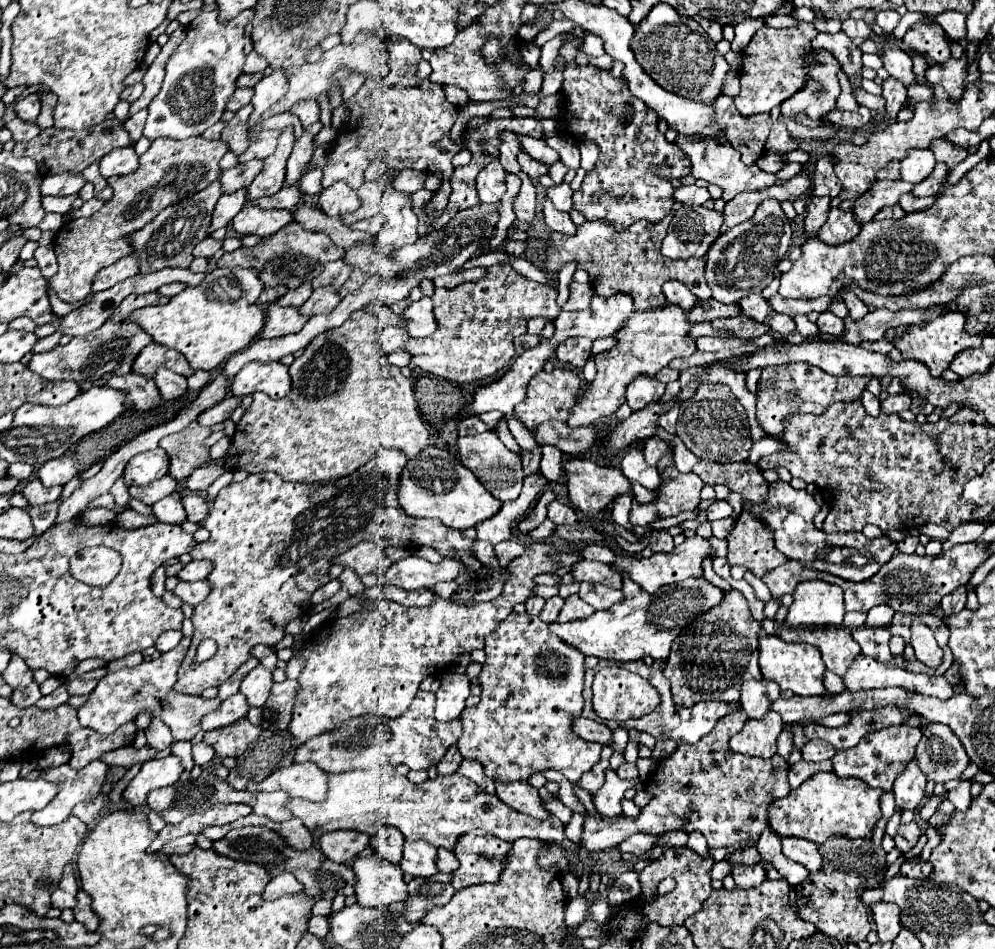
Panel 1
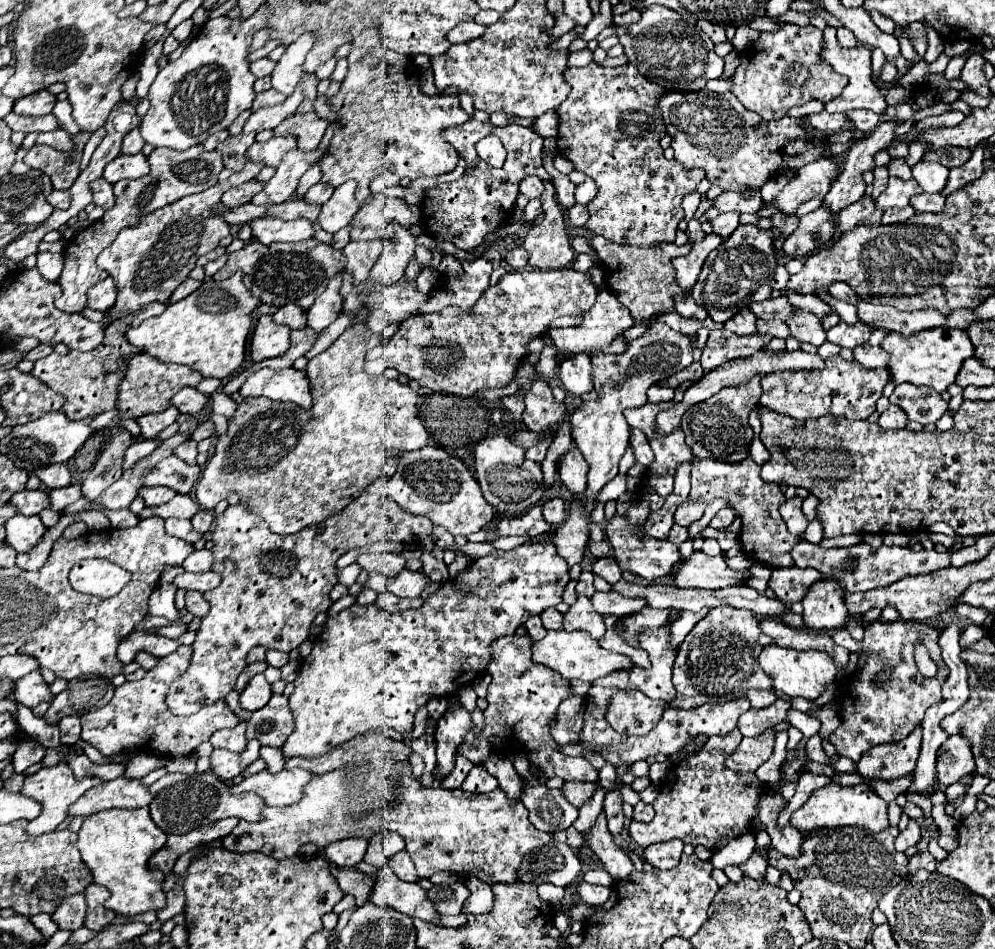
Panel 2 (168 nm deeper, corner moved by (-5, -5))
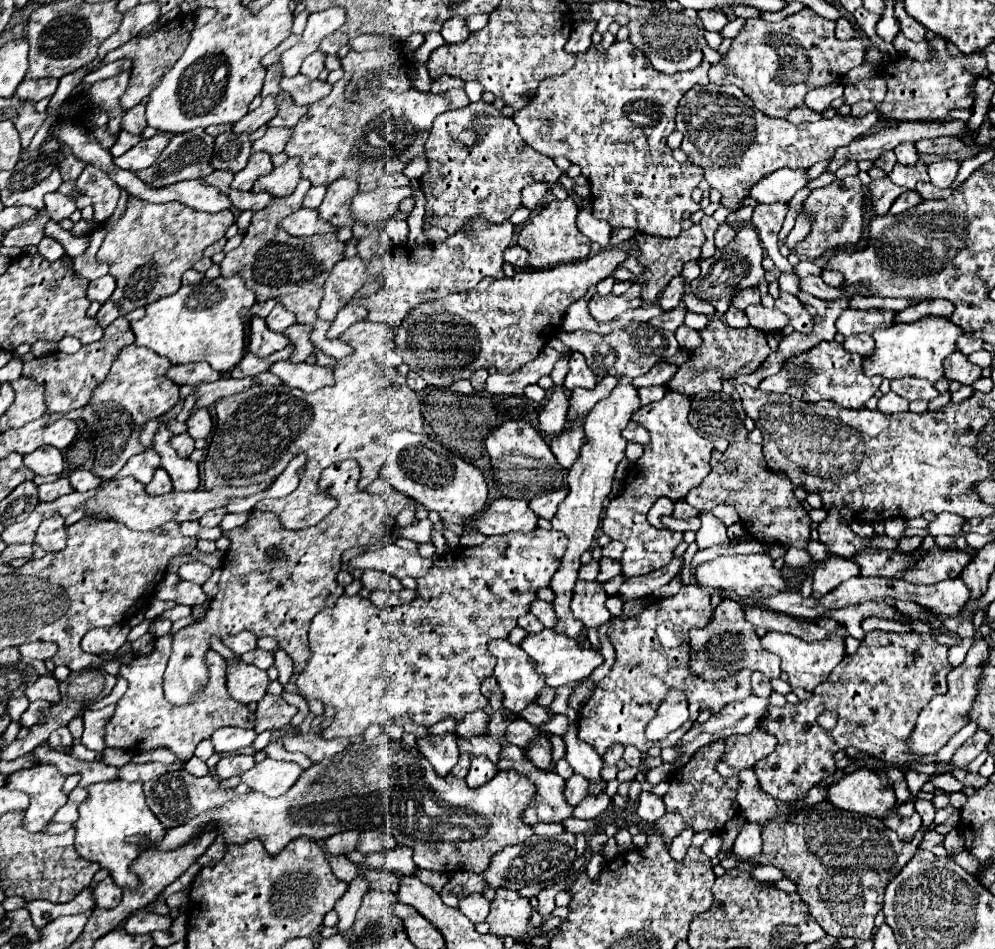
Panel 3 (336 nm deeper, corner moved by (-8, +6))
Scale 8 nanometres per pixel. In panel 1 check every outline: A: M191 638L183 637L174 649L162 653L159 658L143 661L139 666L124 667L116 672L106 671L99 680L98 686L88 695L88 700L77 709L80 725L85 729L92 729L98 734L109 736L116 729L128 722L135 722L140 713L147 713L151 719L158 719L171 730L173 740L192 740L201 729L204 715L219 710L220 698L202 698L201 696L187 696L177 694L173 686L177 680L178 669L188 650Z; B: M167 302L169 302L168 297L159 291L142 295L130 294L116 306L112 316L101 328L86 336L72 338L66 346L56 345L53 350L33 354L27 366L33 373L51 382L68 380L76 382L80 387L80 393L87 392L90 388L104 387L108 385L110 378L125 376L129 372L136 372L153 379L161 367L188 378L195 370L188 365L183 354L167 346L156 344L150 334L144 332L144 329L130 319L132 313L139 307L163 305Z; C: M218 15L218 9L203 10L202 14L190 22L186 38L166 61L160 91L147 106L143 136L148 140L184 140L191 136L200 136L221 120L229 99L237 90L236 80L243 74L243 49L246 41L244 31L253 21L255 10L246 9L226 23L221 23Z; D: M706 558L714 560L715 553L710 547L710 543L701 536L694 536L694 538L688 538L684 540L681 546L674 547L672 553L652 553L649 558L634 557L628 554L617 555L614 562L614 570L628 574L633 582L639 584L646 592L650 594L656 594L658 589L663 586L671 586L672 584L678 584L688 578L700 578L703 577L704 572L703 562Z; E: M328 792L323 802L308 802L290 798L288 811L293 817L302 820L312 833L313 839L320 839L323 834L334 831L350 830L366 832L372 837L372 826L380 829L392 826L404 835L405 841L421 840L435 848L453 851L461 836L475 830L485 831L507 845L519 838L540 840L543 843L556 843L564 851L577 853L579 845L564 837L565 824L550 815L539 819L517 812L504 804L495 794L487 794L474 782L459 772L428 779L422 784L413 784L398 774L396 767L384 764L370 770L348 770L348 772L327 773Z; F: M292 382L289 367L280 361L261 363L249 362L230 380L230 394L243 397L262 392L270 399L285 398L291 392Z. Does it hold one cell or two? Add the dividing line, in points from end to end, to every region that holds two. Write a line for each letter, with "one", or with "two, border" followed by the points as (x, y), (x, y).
A: one
B: two, border (152, 342), (148, 343), (135, 356), (131, 371)
C: one
D: one
E: one
F: one

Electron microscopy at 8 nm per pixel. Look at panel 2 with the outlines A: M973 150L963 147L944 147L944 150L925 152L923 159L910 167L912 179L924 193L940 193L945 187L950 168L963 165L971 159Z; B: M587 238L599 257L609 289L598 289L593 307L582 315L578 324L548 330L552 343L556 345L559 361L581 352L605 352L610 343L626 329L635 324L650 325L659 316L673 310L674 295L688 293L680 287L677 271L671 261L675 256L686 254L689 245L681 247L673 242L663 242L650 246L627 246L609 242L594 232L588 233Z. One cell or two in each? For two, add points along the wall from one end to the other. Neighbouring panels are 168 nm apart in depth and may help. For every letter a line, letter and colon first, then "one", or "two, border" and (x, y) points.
A: two, border (923, 159), (940, 162), (949, 168)
B: two, border (609, 288), (632, 316), (635, 323)

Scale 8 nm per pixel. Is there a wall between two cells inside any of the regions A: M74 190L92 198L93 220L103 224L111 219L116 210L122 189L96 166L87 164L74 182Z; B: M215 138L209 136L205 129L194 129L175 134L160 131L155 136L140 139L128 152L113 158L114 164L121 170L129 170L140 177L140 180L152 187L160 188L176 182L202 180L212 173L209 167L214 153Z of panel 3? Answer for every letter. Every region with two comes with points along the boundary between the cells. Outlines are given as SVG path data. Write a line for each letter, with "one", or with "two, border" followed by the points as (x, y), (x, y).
A: one
B: two, border (175, 134), (149, 166), (134, 172)

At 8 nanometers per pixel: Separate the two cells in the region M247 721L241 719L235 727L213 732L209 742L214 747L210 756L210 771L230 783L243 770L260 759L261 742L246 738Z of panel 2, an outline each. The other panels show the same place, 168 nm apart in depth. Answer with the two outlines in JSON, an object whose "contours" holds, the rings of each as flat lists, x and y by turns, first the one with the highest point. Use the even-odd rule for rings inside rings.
{"contours":[[[241,719,235,727,213,732,208,741,211,742,214,749,220,748,233,752,244,751,248,741,246,738,246,726,247,721]],[[249,739,244,751,233,752,226,749,214,749,210,756,210,771,217,777,230,783,243,770,257,759,260,759,261,742]]]}

